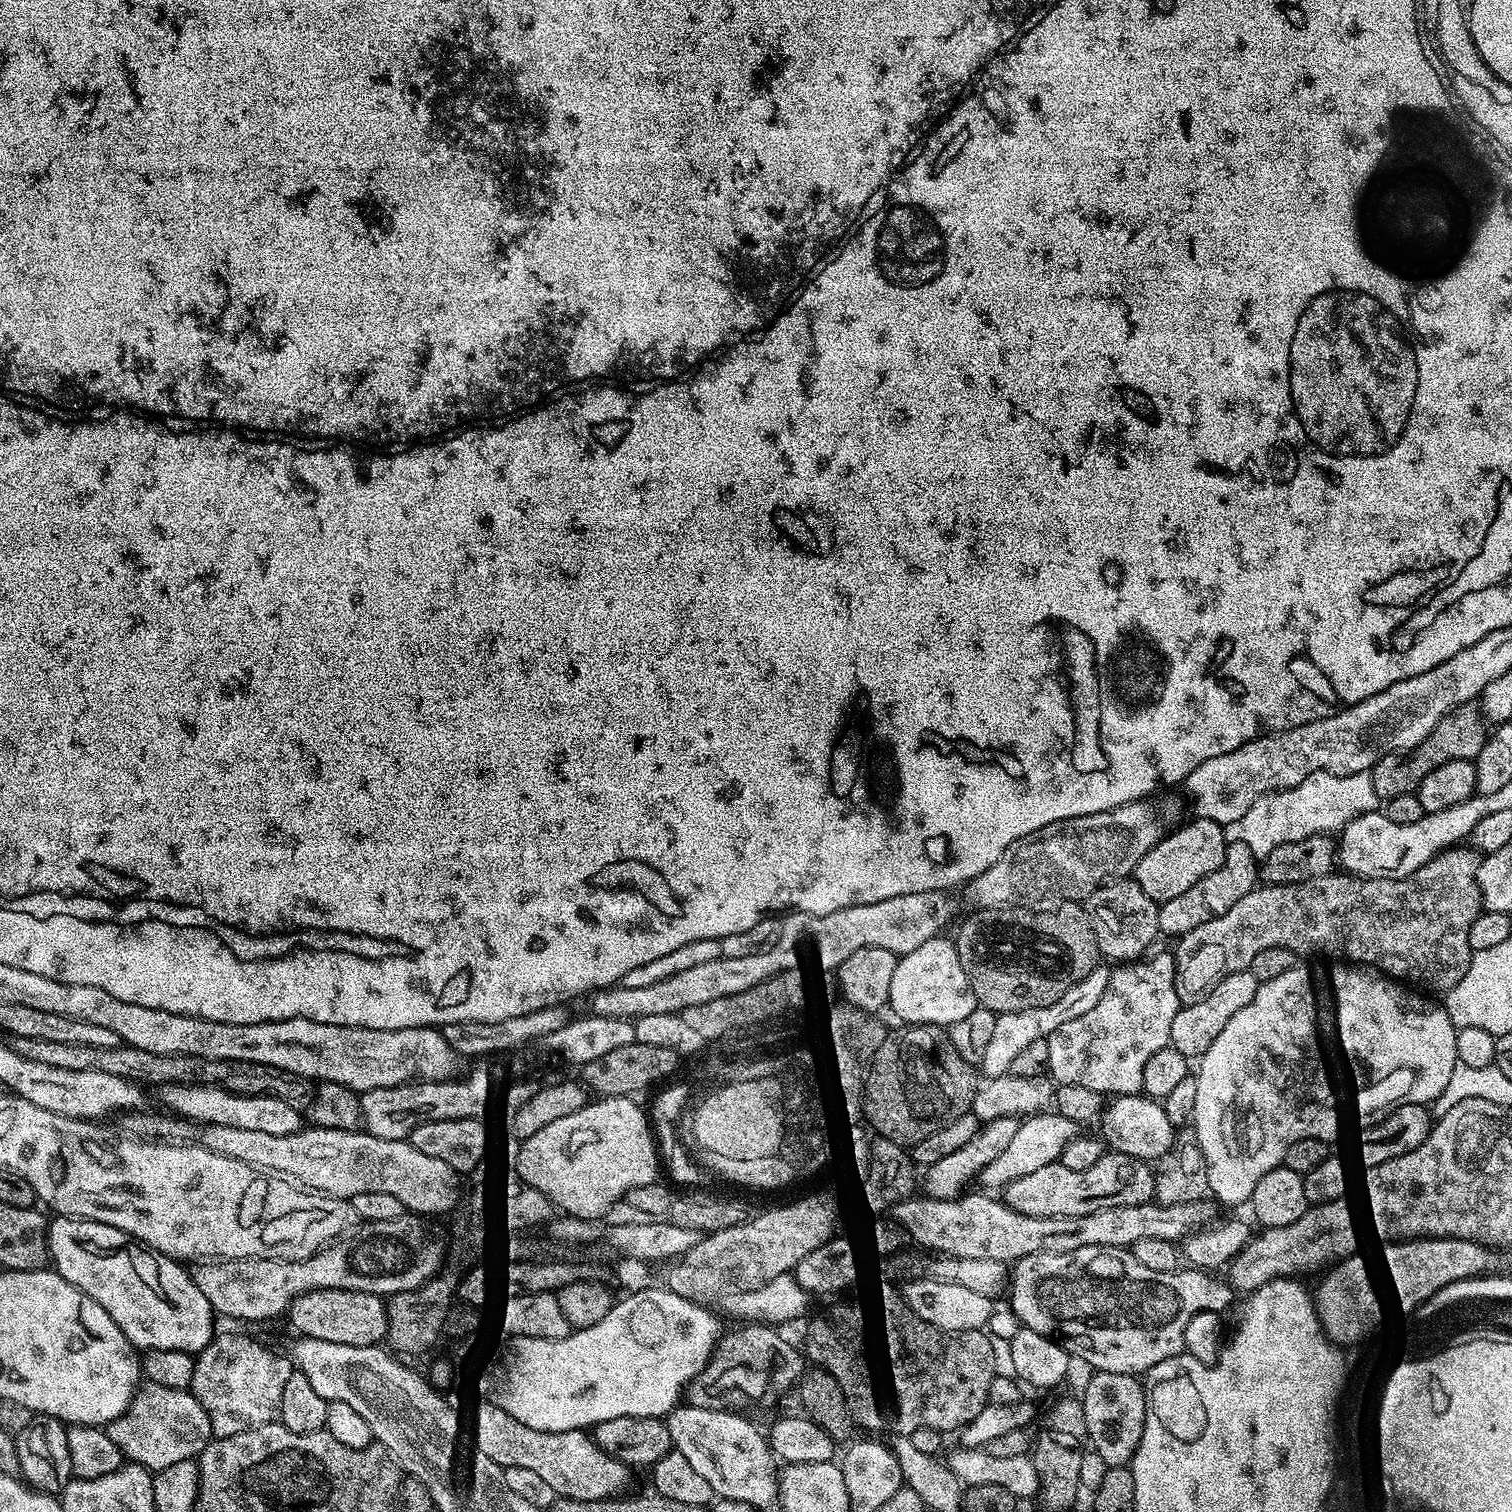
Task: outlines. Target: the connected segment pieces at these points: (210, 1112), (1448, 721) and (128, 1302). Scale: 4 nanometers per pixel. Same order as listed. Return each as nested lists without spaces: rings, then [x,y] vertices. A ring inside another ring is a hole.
[[[163,1083],[159,1085],[160,1100],[169,1108],[169,1113],[193,1122],[238,1126],[238,1130],[259,1130],[266,1134],[285,1136],[298,1132],[302,1127],[302,1116],[286,1106],[277,1096],[243,1096],[219,1088],[216,1084]]]
[[[1475,703],[1464,704],[1450,714],[1446,714],[1438,722],[1436,729],[1424,739],[1410,754],[1395,752],[1382,758],[1370,769],[1372,785],[1377,801],[1387,802],[1402,794],[1413,794],[1419,788],[1422,778],[1430,774],[1430,770],[1438,770],[1446,762],[1455,760],[1475,761],[1476,755],[1482,750],[1486,739],[1486,721]]]
[[[60,1218],[57,1219],[57,1221],[56,1228],[54,1224],[55,1271],[59,1272],[62,1278],[66,1278],[66,1282],[70,1282],[78,1291],[85,1292],[94,1302],[98,1302],[98,1306],[102,1306],[102,1310],[106,1310],[106,1314],[110,1314],[110,1318],[114,1318],[114,1322],[124,1331],[125,1338],[127,1338],[133,1346],[140,1350],[160,1349],[199,1354],[213,1343],[212,1315],[214,1315],[214,1309],[210,1302],[207,1301],[206,1296],[198,1290],[198,1286],[191,1280],[187,1267],[183,1264],[176,1263],[170,1256],[164,1256],[161,1252],[152,1251],[147,1244],[141,1244],[140,1241],[133,1238],[130,1234],[126,1234],[122,1230],[118,1230],[109,1224],[103,1224],[97,1220],[81,1220],[79,1218]]]

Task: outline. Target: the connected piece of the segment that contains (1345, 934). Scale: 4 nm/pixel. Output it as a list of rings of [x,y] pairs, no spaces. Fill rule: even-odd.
[[[1457,846],[1448,849],[1446,852],[1440,852],[1430,862],[1426,862],[1426,866],[1414,870],[1414,874],[1400,878],[1365,878],[1351,874],[1339,874],[1340,876],[1329,874],[1327,876],[1315,876],[1306,882],[1298,882],[1297,884],[1265,883],[1263,886],[1253,888],[1250,894],[1246,894],[1246,898],[1239,900],[1235,906],[1230,906],[1230,910],[1226,910],[1226,914],[1222,914],[1210,922],[1202,922],[1202,926],[1194,926],[1194,930],[1190,930],[1184,936],[1179,937],[1177,944],[1180,945],[1174,948],[1174,959],[1176,962],[1176,993],[1181,1005],[1192,1004],[1200,999],[1224,976],[1247,970],[1250,966],[1250,958],[1254,958],[1254,954],[1258,954],[1258,950],[1270,950],[1271,948],[1285,948],[1296,953],[1297,957],[1300,958],[1308,958],[1304,956],[1310,955],[1311,952],[1321,952],[1324,956],[1333,956],[1331,958],[1333,961],[1351,962],[1356,966],[1371,966],[1373,969],[1393,978],[1399,978],[1401,981],[1411,982],[1413,985],[1425,984],[1426,987],[1440,992],[1439,994],[1447,994],[1454,986],[1458,986],[1458,982],[1462,982],[1462,978],[1466,978],[1466,970],[1470,970],[1473,954],[1470,946],[1470,926],[1474,926],[1474,922],[1479,918],[1482,911],[1479,882],[1479,870],[1482,860],[1479,855],[1475,856],[1477,853],[1471,847],[1468,847],[1469,849],[1464,847]]]

